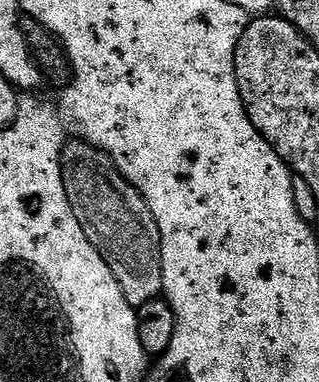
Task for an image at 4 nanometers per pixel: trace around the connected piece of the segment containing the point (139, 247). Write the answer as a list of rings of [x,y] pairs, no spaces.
[[[77,137],[62,148],[62,180],[66,196],[90,244],[104,257],[128,305],[135,309],[163,294],[162,238],[150,203],[116,169],[105,151]]]

